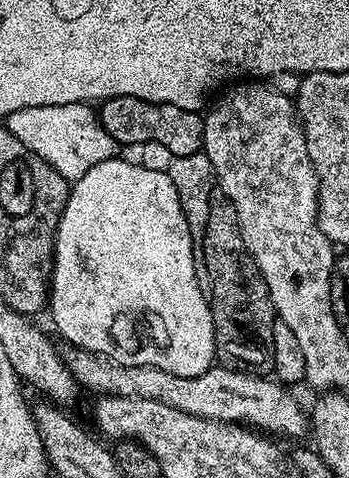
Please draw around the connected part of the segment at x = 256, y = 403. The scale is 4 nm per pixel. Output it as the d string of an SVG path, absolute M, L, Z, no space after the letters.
M70 347L67 350L64 356L68 371L72 371L79 386L92 389L96 395L156 399L156 403L165 403L167 407L176 407L176 411L204 419L243 423L272 435L279 433L282 437L302 437L305 433L307 436L308 413L304 405L302 409L301 403L290 394L293 392L269 376L215 367L204 371L204 375L185 377L160 371L160 367L121 365L87 349Z

